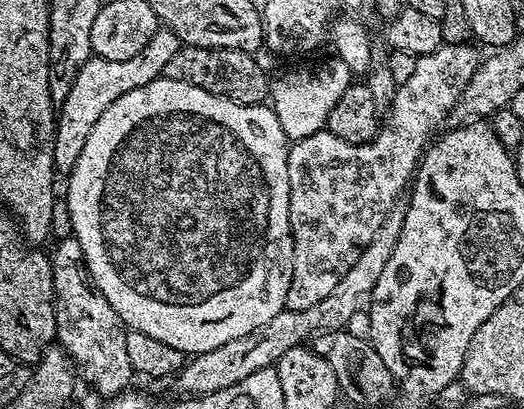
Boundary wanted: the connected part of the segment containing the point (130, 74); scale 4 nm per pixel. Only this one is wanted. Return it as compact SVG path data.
M160 26L153 38L149 38L149 43L139 53L133 54L133 58L125 58L125 62L109 62L92 55L85 66L81 66L65 102L57 108L53 146L56 173L69 174L73 166L77 166L77 158L81 158L81 149L85 147L97 118L101 118L101 114L105 114L105 110L109 110L109 106L113 106L113 102L121 98L121 94L129 94L129 90L137 90L137 86L149 86L149 82L160 79L165 62L169 62L169 58L177 54L180 46L181 41L168 28Z

